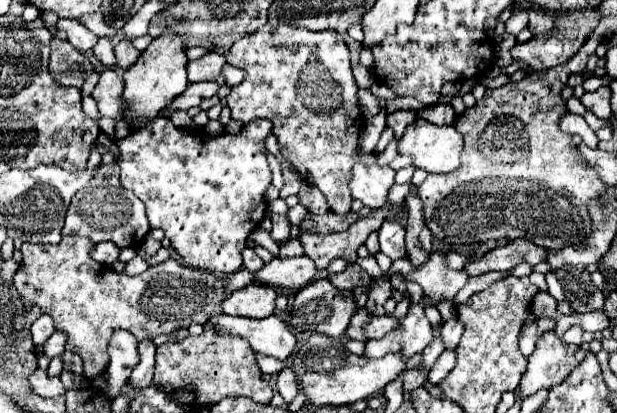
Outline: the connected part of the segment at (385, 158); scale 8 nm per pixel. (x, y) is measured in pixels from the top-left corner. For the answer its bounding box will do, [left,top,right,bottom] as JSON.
[377,138,398,167]

